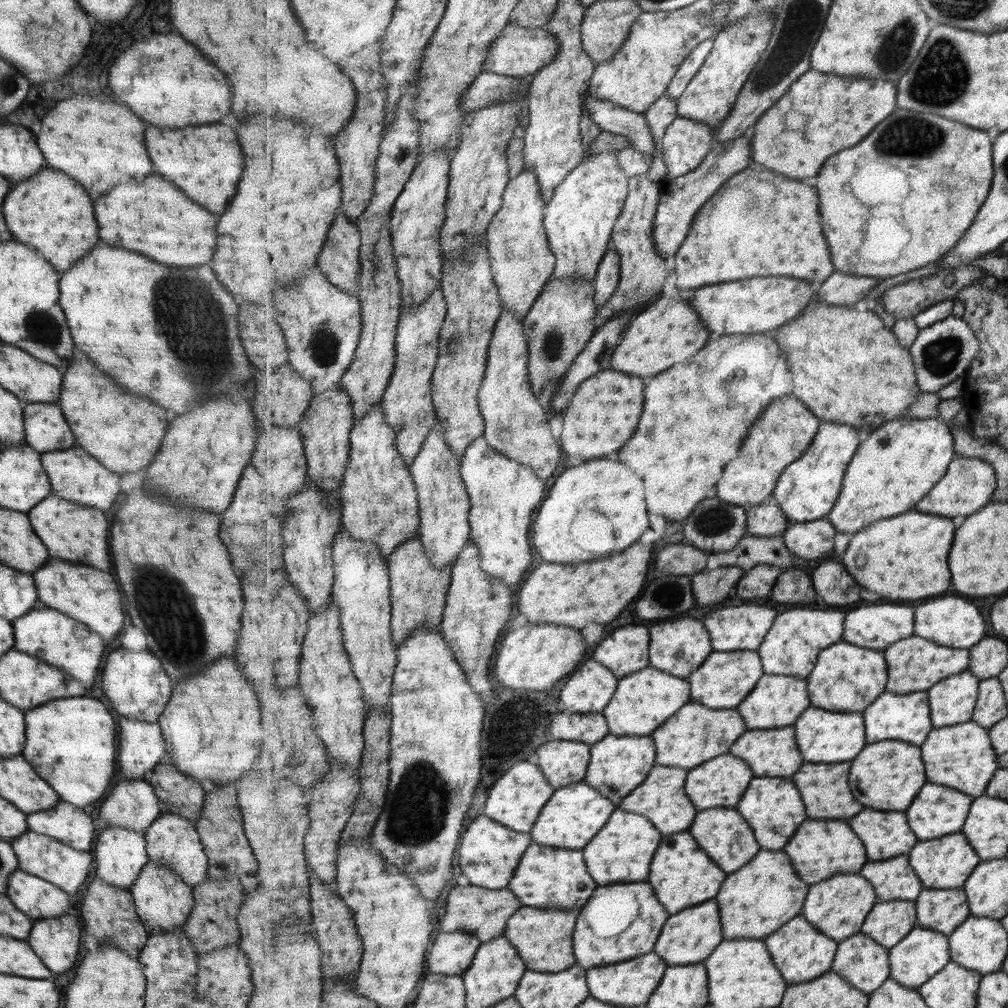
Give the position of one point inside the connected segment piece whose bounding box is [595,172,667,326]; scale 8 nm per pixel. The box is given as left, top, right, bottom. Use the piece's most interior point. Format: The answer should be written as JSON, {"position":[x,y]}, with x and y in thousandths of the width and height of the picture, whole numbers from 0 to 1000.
{"position":[638,266]}

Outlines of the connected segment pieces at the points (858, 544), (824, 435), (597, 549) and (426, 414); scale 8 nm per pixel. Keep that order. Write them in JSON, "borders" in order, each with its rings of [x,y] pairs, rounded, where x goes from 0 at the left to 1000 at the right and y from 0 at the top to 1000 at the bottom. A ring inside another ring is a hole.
{"borders":[[[[902,508],[894,514],[882,514],[878,518],[870,518],[870,522],[862,522],[862,526],[854,526],[848,530],[842,546],[838,548],[836,560],[842,569],[854,577],[860,585],[866,585],[884,595],[914,595],[922,591],[932,591],[943,581],[943,565],[941,565],[941,546],[947,536],[947,520],[941,514]]],[[[830,419],[814,421],[806,441],[795,454],[787,458],[787,462],[783,462],[783,466],[779,466],[775,478],[771,480],[771,490],[767,490],[771,496],[769,499],[778,506],[779,512],[785,518],[803,518],[820,514],[820,510],[830,500],[840,462],[846,456],[852,440],[854,437],[848,425]]],[[[586,456],[559,468],[529,519],[529,538],[541,558],[574,560],[602,554],[630,540],[644,524],[638,476],[620,460]],[[590,508],[598,514],[590,514]]],[[[435,286],[414,308],[401,308],[395,322],[394,358],[379,398],[382,417],[394,428],[394,444],[405,462],[411,460],[421,438],[435,419],[429,391],[429,377],[437,354],[438,328],[444,311],[440,288]]]]}

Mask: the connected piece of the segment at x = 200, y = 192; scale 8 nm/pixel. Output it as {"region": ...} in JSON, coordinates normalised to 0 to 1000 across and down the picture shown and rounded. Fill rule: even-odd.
{"region":[[[207,123],[207,125],[186,125],[186,127],[182,127],[182,129],[158,129],[158,127],[146,127],[144,129],[144,147],[146,147],[146,153],[148,153],[148,157],[150,157],[150,161],[152,161],[152,165],[154,165],[154,169],[164,177],[164,179],[168,179],[172,185],[176,185],[189,200],[195,200],[197,204],[201,202],[201,206],[203,208],[207,208],[209,212],[221,212],[223,210],[223,206],[225,206],[225,202],[227,202],[227,198],[231,196],[231,192],[233,192],[233,188],[235,188],[235,181],[237,181],[237,175],[239,175],[239,165],[241,165],[241,153],[239,153],[239,149],[237,149],[237,143],[235,143],[235,137],[233,137],[233,133],[231,133],[231,129],[229,127],[225,127],[225,125],[221,125],[221,123]],[[164,141],[168,141],[170,143],[170,147],[172,147],[172,151],[170,151],[170,155],[168,155],[168,159],[166,159],[166,155],[164,155],[164,159],[160,159],[158,157],[158,149],[160,147],[166,147],[164,145]]]}

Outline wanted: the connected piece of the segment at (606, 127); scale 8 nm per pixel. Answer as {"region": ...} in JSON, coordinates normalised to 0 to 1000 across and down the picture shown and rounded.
{"region":[[[586,89],[581,95],[579,107],[597,130],[617,133],[632,149],[650,153],[650,138],[640,112],[634,113],[609,101],[596,99]]]}

